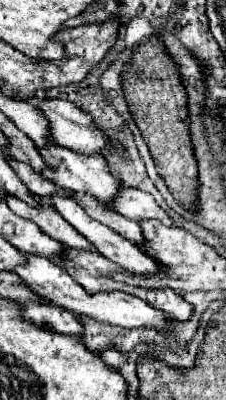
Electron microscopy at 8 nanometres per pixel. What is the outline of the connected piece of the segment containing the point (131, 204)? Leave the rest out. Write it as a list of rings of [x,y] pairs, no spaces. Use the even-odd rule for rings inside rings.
[[[124,187],[122,193],[118,195],[118,201],[112,205],[114,211],[120,215],[134,219],[134,221],[146,221],[146,219],[158,219],[166,227],[174,227],[174,221],[168,217],[168,213],[150,197],[150,193],[144,193],[134,187]]]

